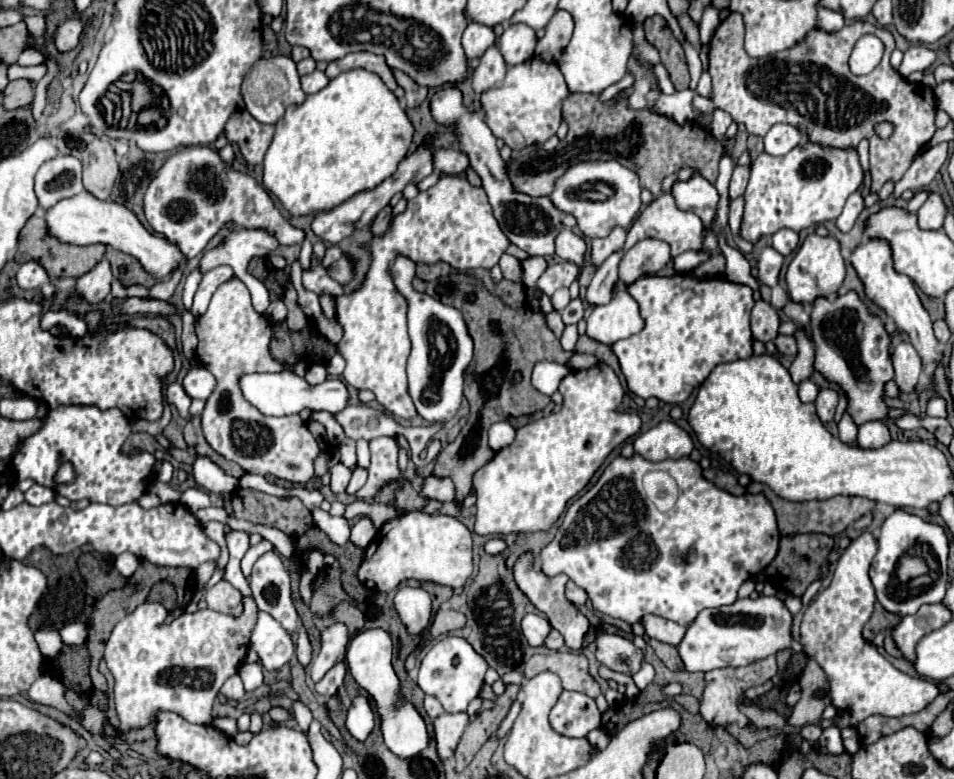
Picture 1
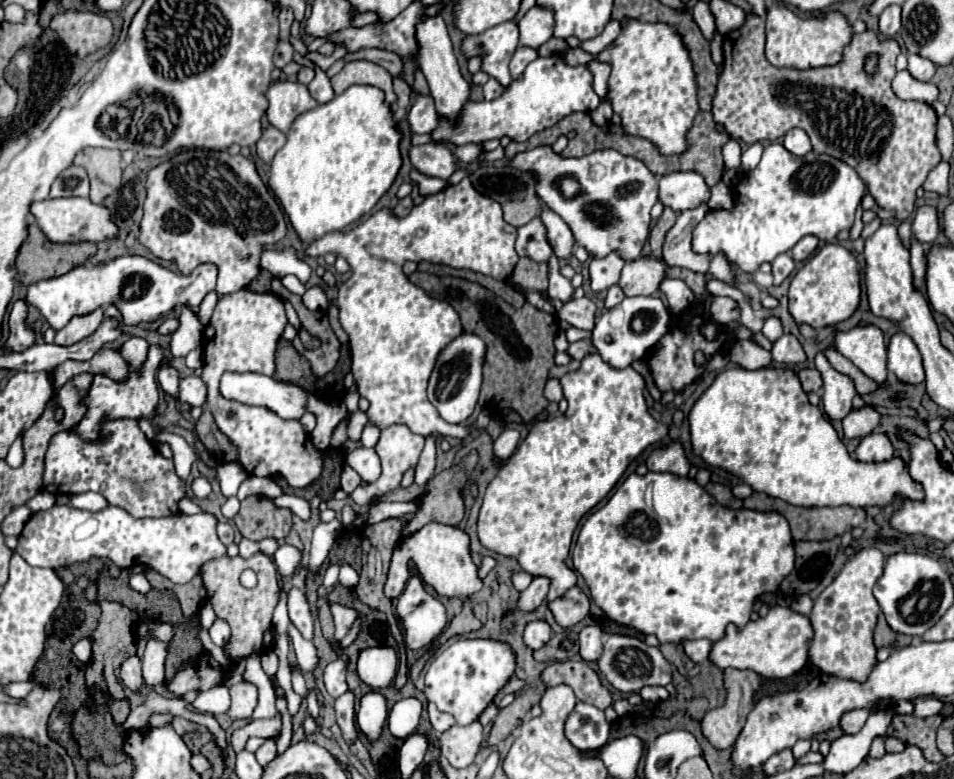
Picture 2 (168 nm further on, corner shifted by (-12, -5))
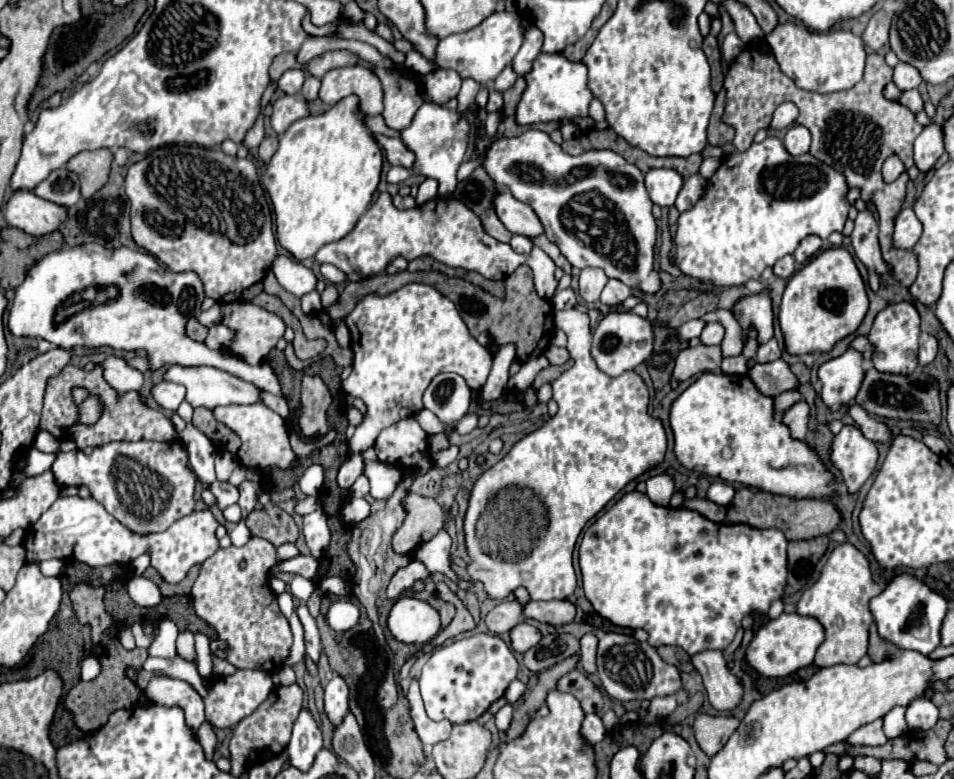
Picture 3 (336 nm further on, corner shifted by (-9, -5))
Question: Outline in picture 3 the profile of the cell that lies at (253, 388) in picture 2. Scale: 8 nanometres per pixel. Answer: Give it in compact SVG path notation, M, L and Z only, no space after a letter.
M173 365L167 373L165 373L167 381L173 383L181 383L187 387L187 401L193 407L207 407L207 409L215 409L219 405L251 405L251 403L259 403L261 401L261 393L263 389L257 387L255 383L243 381L227 371L215 369L215 367L183 367L183 365Z

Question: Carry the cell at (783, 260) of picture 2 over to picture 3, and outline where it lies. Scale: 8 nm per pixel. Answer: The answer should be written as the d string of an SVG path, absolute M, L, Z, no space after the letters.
M785 255L783 259L779 259L779 261L773 265L773 271L775 271L777 277L789 279L789 277L795 273L795 259L793 259L793 255Z

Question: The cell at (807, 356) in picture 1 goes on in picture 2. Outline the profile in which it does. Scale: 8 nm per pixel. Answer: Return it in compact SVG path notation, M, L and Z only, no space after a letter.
M802 369L798 373L798 379L800 379L800 385L804 389L804 393L810 393L810 391L820 391L822 387L822 377L816 369Z

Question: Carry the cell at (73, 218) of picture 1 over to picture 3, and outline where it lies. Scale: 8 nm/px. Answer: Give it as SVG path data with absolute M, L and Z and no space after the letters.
M15 191L7 195L3 217L9 225L35 237L57 231L67 221L67 207L43 201L33 191Z

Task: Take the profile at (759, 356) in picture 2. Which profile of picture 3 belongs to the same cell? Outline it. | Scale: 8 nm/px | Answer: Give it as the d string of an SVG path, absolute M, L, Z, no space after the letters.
M781 359L771 361L771 363L755 363L749 369L747 375L751 377L751 381L757 385L757 389L763 395L771 395L771 397L799 385L799 381L791 373L789 365L785 361L781 361Z

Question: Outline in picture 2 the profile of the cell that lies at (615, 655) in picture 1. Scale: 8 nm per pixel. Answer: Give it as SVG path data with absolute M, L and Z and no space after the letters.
M608 635L602 651L602 659L598 659L598 667L606 681L622 691L622 693L640 693L646 685L668 685L672 681L672 665L664 659L658 647L650 647L644 641L628 635Z

